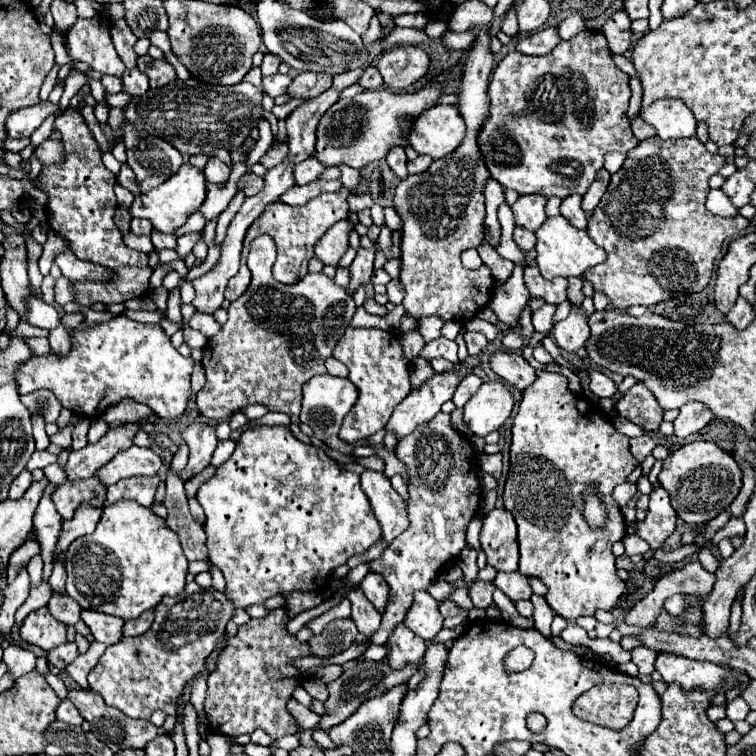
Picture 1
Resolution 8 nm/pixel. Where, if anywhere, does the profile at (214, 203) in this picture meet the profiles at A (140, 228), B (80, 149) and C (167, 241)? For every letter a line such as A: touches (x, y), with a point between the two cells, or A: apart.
A: apart
B: apart
C: apart

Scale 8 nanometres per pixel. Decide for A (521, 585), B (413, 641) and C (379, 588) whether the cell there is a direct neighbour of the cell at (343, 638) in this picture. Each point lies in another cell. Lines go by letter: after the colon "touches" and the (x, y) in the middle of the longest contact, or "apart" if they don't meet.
A: apart
B: apart
C: apart

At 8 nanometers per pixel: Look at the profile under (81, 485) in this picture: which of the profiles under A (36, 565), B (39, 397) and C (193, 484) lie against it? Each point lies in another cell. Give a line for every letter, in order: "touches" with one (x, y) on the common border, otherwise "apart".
A: apart
B: apart
C: apart

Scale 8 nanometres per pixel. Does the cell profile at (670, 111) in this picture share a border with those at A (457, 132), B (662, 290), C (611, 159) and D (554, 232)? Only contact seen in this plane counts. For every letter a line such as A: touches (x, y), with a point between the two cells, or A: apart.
A: apart
B: touches (674, 138)
C: apart
D: apart

